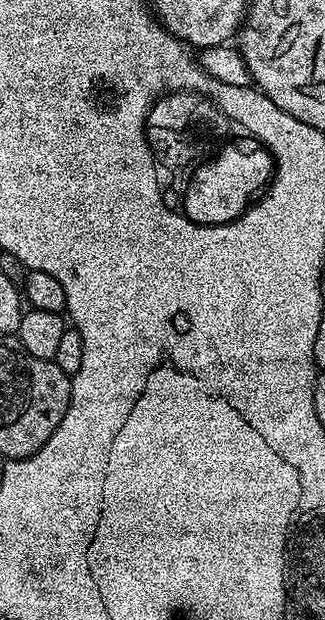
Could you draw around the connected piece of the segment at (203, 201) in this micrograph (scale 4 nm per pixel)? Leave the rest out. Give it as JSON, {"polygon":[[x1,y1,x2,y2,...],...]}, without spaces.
{"polygon":[[258,143,224,150,211,163,196,168,191,192,188,193,187,211,197,221,209,223,241,215,252,199,251,195,259,194,271,182,273,173,271,154]]}

